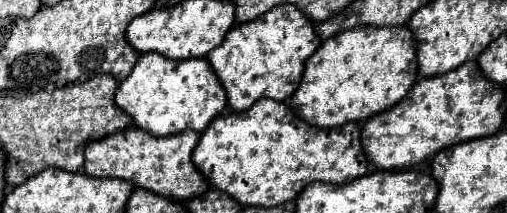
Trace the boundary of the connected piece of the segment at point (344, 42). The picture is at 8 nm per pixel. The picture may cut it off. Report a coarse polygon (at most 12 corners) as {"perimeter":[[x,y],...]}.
{"perimeter":[[406,26],[344,30],[288,104],[316,128],[364,122],[418,78]]}

